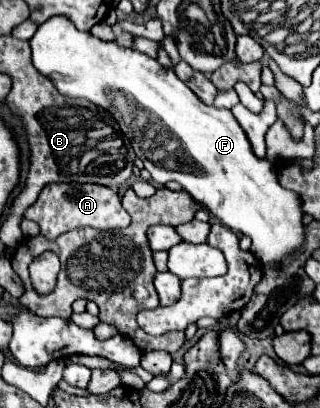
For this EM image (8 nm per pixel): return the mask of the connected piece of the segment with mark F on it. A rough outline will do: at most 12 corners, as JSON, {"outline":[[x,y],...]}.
{"outline":[[54,17],[32,65],[110,111],[262,261],[304,243],[294,191],[228,109]]}

